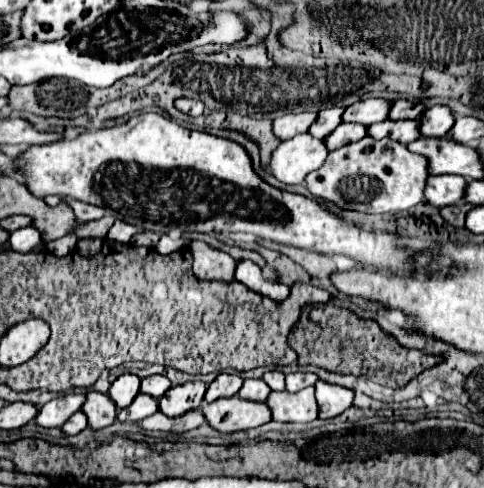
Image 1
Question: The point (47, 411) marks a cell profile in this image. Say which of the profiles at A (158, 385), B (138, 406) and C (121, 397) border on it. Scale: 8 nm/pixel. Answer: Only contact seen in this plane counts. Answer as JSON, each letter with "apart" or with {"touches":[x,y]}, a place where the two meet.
{"A":"apart","B":"apart","C":"apart"}

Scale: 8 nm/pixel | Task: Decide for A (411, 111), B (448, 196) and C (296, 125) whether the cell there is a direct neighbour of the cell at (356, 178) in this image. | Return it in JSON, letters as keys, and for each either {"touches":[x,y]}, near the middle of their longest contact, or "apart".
{"A":"apart","B":{"touches":[424,187]},"C":"apart"}

